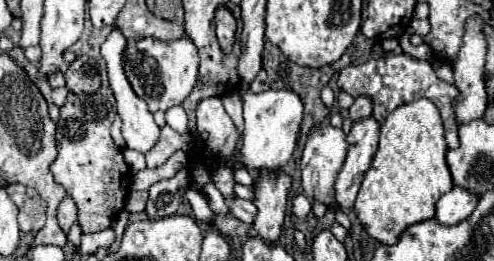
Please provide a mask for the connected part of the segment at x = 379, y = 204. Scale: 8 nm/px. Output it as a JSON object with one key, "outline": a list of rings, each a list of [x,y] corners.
{"outline":[[[430,99],[400,105],[386,117],[380,127],[378,151],[370,169],[364,173],[356,197],[358,219],[372,239],[384,245],[396,245],[404,229],[434,217],[436,201],[454,187],[446,165],[446,151],[444,125]]]}

